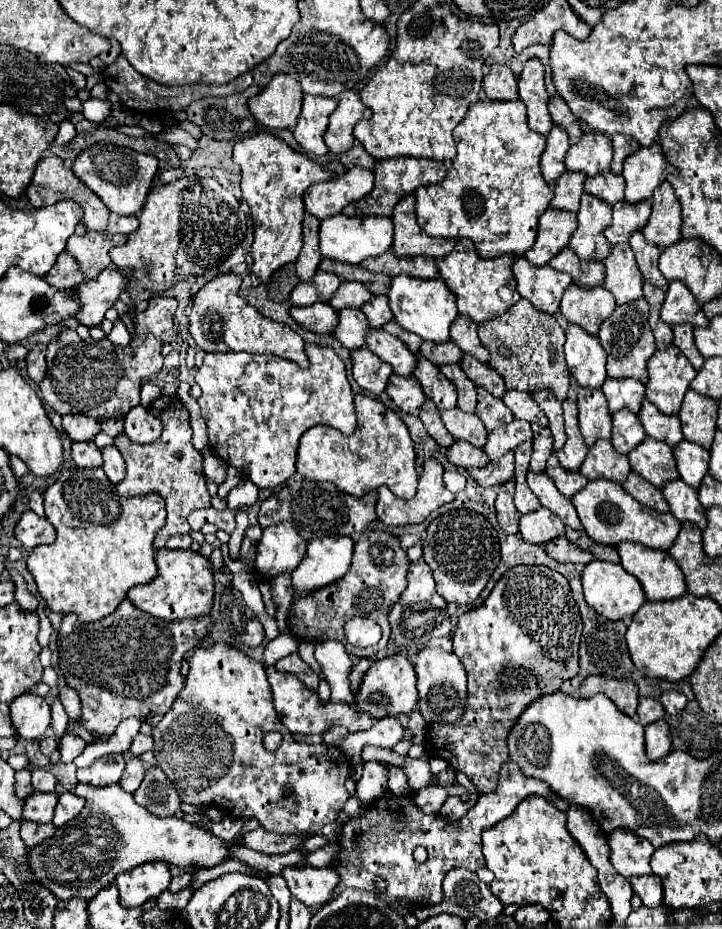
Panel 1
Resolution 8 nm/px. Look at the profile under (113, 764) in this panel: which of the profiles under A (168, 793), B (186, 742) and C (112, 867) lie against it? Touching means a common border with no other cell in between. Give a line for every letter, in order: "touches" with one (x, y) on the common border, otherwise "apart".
A: apart
B: apart
C: touches (98, 786)

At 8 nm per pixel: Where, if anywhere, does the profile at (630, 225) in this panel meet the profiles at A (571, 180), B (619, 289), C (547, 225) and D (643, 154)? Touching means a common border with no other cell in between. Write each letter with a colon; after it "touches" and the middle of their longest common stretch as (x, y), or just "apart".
A: apart
B: touches (619, 243)
C: apart
D: touches (637, 202)

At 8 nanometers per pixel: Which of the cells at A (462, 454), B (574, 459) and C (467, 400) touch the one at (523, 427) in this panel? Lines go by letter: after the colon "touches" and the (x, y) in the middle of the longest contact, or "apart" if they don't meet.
A: touches (486, 454)
B: apart
C: apart

